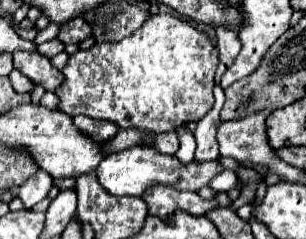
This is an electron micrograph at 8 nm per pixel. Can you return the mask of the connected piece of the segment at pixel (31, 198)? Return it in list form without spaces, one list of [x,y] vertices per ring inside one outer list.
[[[39,169],[33,177],[29,177],[21,187],[19,187],[19,199],[23,201],[25,207],[33,207],[35,203],[39,203],[41,199],[47,197],[49,189],[53,185],[53,177],[49,177],[49,173],[45,173],[43,169]]]

